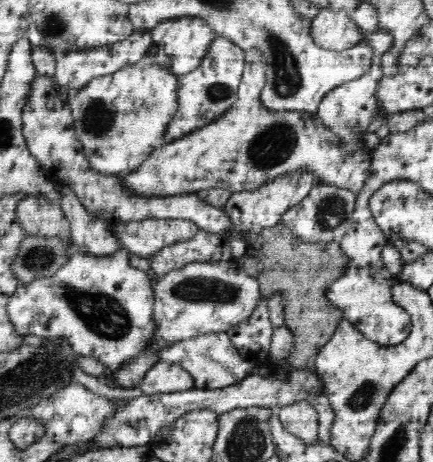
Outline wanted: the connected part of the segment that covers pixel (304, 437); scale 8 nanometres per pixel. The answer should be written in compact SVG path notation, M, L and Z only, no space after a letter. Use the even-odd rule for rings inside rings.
M296 402L276 411L283 428L306 445L320 443L318 413L308 402Z

